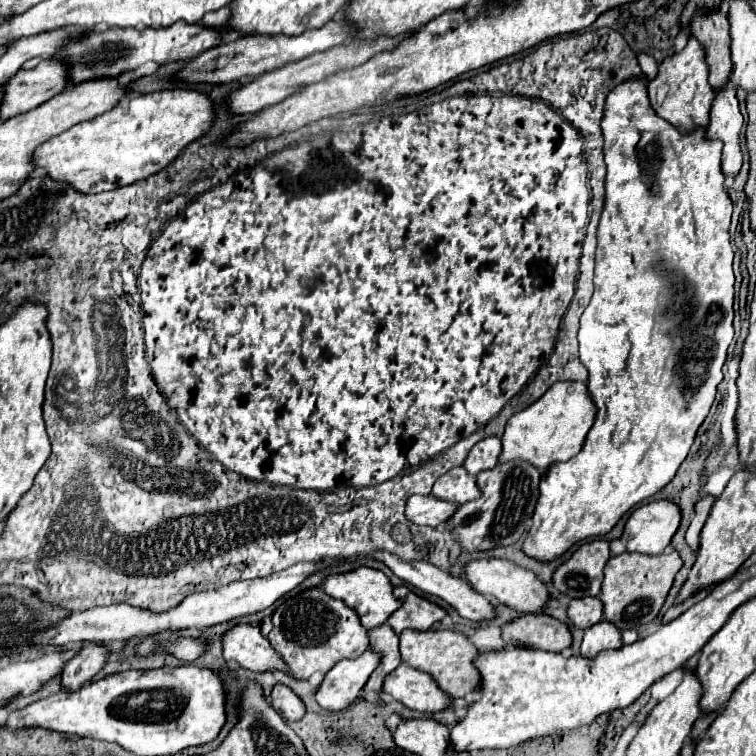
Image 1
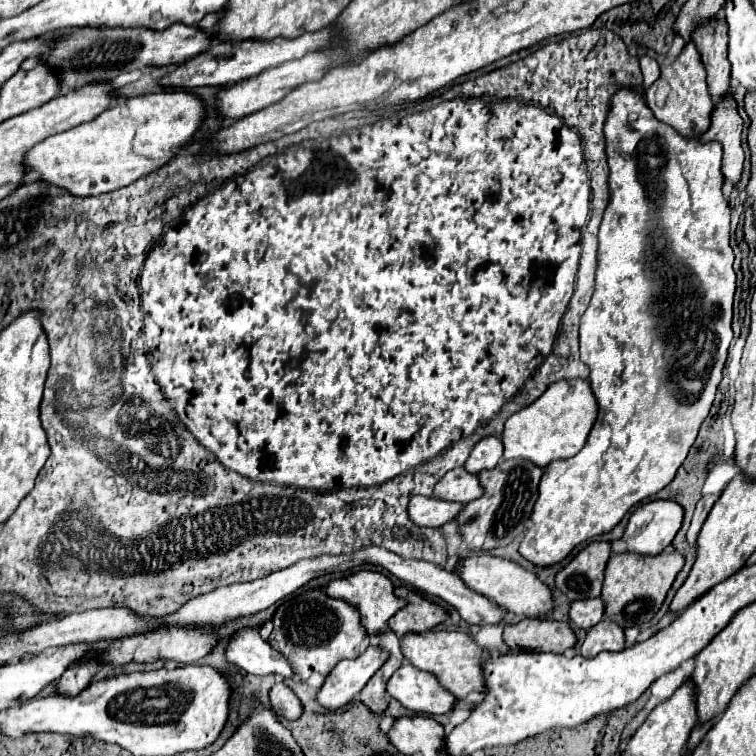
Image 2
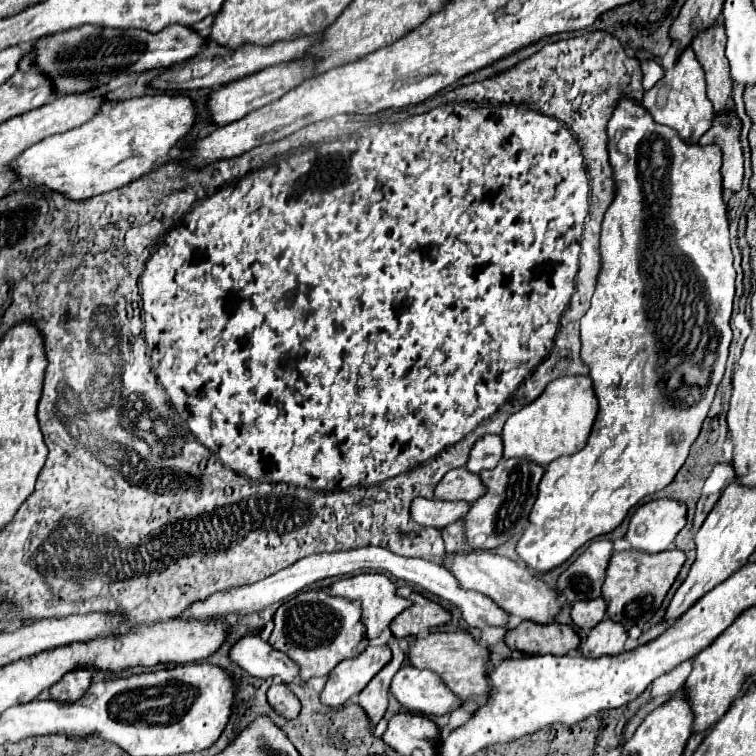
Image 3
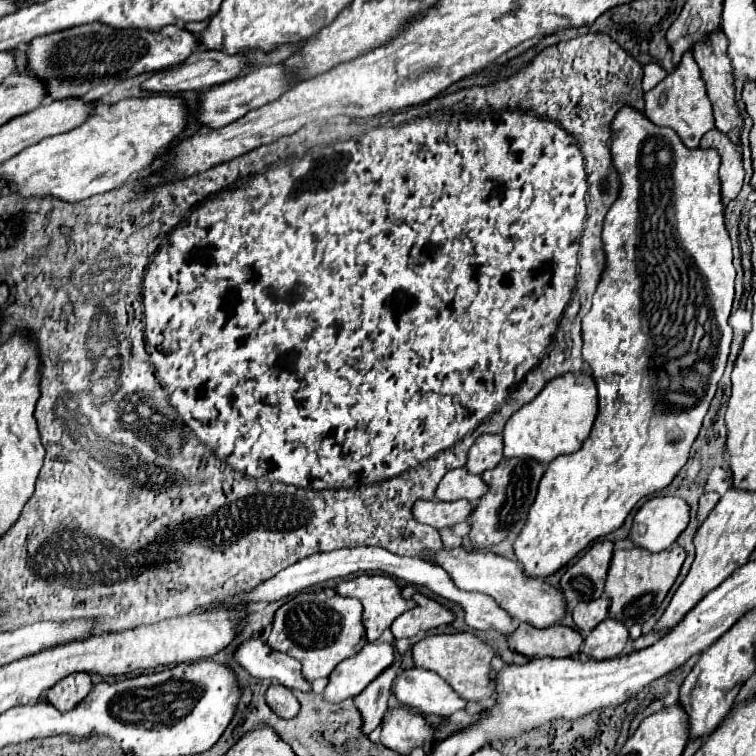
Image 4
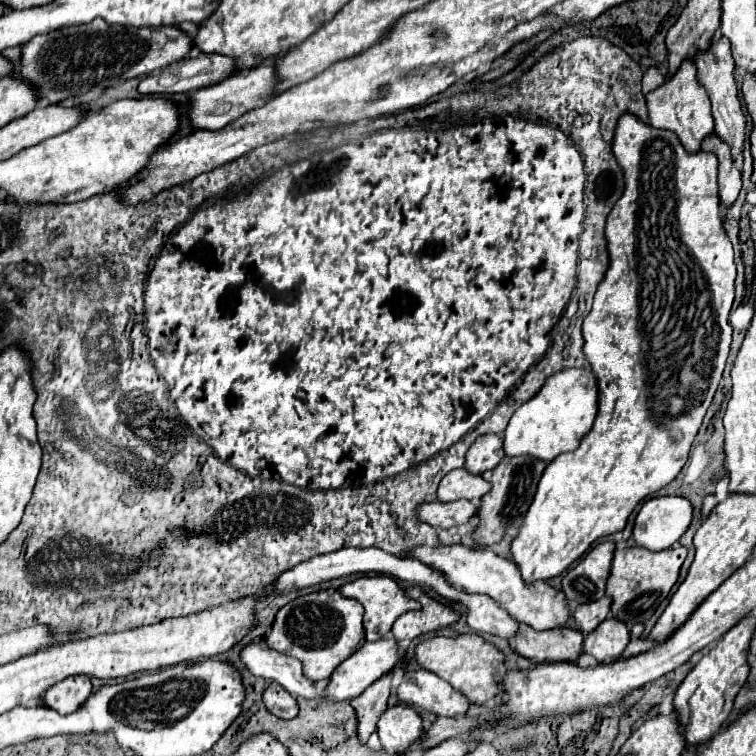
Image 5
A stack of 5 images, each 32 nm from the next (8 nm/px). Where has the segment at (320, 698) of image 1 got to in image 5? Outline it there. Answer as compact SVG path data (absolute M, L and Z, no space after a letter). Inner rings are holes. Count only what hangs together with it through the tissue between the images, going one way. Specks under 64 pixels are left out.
M376 640L376 642L366 642L354 656L346 658L330 676L330 684L326 688L326 698L332 702L342 702L360 696L372 682L376 682L380 676L386 672L394 670L400 662L404 660L404 654L398 650L396 640Z

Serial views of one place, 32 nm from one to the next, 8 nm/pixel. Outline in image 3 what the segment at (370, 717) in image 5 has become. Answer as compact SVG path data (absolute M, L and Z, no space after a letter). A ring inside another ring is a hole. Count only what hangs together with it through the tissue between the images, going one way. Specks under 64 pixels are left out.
M394 636L386 644L392 648L392 660L368 682L368 686L356 698L356 702L360 702L360 706L370 716L372 724L376 724L386 714L386 708L388 708L388 684L390 684L392 676L396 674L396 670L402 666L402 660L404 660L404 652L400 650L398 640Z

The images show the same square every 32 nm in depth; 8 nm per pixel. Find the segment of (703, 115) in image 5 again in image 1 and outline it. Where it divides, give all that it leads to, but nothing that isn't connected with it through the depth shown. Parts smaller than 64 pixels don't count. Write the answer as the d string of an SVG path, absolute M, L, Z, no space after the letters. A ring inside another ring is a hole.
M694 36L688 38L684 50L666 56L662 60L656 78L648 86L648 96L658 116L672 122L676 128L680 128L680 132L690 132L696 126L706 128L708 112L714 96L708 84L708 62L704 60L704 48L700 48L700 42Z

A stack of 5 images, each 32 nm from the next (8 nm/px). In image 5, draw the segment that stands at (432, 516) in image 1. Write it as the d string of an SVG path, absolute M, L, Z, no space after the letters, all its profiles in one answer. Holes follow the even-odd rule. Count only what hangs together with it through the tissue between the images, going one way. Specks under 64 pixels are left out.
M470 500L456 502L424 502L416 508L416 516L434 528L452 528L468 522L476 514L476 506Z

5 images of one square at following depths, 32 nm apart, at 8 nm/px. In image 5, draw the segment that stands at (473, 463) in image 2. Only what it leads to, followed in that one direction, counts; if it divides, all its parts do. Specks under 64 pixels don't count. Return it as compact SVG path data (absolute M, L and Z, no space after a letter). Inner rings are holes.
M484 434L470 446L464 466L472 474L482 474L486 470L496 468L502 458L504 458L502 438L496 434Z

